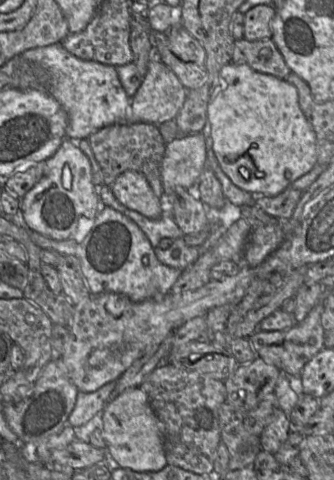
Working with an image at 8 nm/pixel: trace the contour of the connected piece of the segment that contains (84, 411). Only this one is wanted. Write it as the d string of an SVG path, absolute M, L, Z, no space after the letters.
M111 381L90 393L78 391L73 410L68 416L67 424L80 428L95 415L101 414L107 402L112 398L116 381Z

